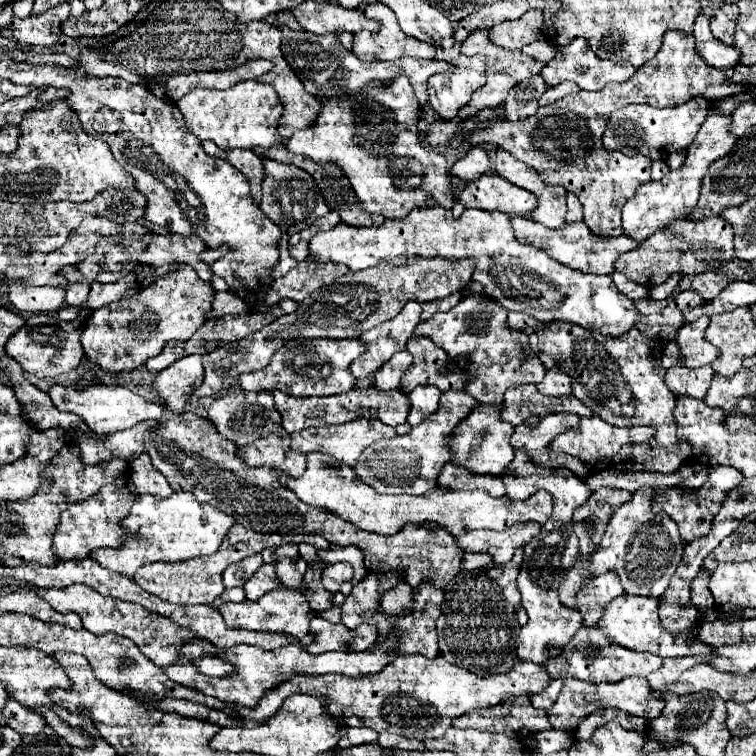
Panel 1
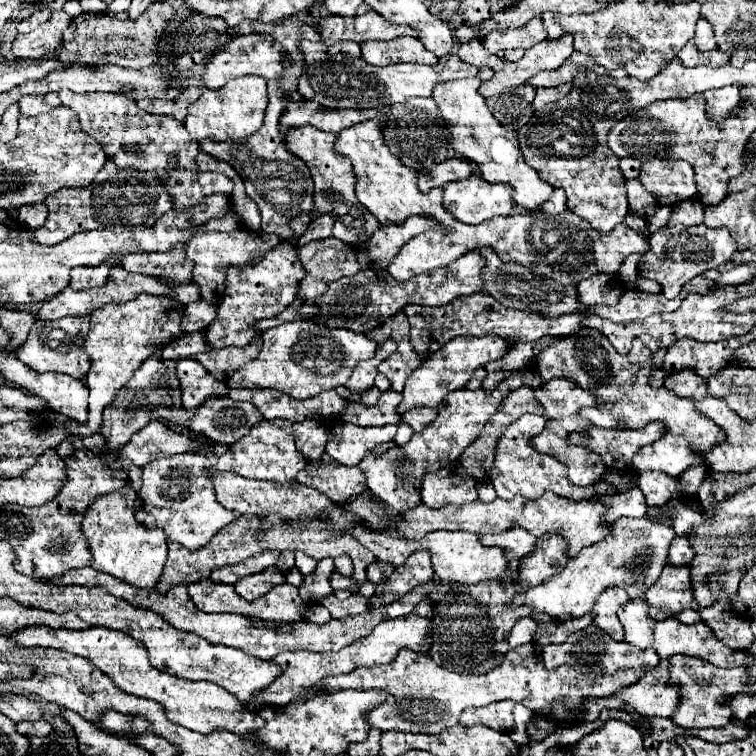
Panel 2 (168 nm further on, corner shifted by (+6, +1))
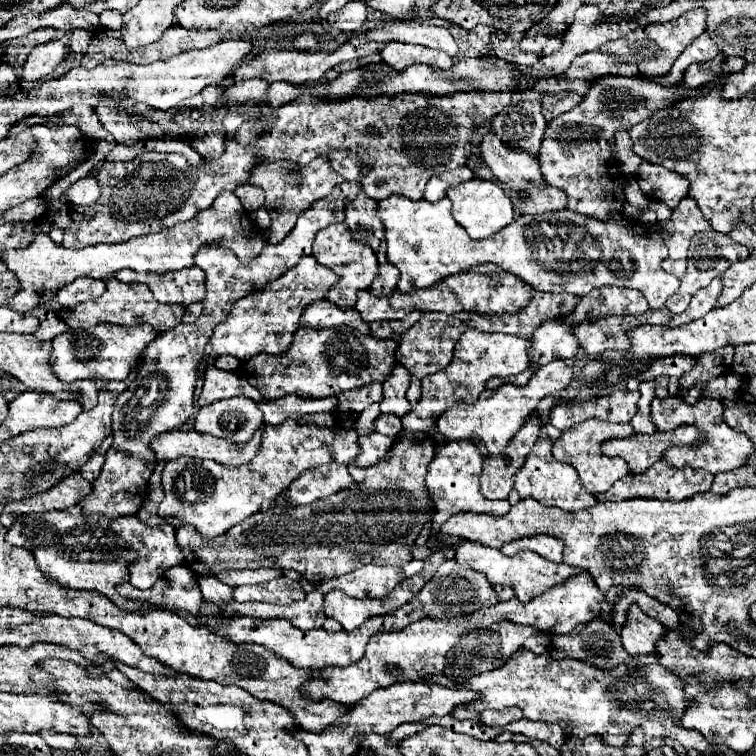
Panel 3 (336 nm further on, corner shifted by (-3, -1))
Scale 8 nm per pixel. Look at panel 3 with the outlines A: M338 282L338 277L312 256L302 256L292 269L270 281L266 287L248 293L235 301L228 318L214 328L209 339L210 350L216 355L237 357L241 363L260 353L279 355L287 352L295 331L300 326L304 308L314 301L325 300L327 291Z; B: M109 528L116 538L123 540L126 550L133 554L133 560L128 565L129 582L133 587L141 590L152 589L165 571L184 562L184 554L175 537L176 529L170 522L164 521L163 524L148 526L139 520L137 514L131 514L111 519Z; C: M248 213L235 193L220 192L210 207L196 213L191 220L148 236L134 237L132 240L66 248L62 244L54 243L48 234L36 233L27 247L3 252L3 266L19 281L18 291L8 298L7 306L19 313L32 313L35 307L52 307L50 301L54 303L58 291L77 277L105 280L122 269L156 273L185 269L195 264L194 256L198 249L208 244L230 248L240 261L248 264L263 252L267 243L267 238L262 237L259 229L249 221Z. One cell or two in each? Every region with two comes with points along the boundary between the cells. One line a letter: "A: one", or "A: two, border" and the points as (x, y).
A: one
B: one
C: one

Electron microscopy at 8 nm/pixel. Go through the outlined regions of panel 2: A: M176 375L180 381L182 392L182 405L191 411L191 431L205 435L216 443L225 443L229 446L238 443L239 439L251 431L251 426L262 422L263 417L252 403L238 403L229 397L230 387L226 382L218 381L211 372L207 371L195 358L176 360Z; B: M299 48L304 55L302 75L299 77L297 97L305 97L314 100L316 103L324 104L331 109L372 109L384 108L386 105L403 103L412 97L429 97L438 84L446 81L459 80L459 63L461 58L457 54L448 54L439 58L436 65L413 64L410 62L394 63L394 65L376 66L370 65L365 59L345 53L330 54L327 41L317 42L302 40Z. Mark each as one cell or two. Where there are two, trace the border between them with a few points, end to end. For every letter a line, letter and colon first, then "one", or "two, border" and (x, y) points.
A: two, border (228, 396), (210, 396), (191, 411)
B: one

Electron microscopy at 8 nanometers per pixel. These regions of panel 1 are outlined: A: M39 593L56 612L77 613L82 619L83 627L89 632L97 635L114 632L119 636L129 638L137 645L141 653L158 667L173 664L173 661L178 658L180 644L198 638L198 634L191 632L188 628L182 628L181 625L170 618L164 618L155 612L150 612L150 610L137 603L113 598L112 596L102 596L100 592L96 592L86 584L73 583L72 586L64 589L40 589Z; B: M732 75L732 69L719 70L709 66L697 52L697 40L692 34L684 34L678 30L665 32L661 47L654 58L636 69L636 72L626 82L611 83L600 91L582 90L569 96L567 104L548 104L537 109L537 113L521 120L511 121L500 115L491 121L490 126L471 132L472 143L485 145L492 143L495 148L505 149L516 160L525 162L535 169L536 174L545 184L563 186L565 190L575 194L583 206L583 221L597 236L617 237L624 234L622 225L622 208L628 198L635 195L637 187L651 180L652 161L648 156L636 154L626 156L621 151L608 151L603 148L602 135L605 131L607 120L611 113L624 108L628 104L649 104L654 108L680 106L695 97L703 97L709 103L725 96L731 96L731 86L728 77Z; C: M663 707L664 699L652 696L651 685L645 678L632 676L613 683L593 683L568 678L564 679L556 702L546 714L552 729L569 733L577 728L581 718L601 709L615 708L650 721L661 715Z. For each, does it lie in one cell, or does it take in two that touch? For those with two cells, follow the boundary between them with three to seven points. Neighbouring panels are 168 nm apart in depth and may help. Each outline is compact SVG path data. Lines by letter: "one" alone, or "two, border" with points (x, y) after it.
A: one
B: one
C: one

